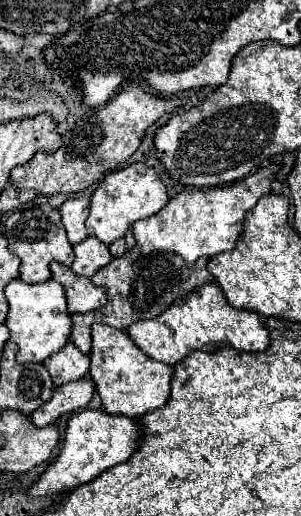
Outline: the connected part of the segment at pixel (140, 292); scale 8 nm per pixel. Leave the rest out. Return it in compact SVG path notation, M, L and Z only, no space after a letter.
M135 248L127 250L121 258L111 260L107 266L99 268L95 276L91 278L93 284L99 284L107 290L107 306L103 306L99 312L87 312L87 314L71 314L73 330L69 340L83 352L89 354L89 328L95 320L101 320L113 328L127 330L131 324L149 320L165 312L173 300L185 296L187 292L199 288L201 284L213 282L213 276L207 272L207 260L199 258L193 266L187 270L183 268L183 258L179 254L167 254L167 252L155 252L155 254L137 254Z

